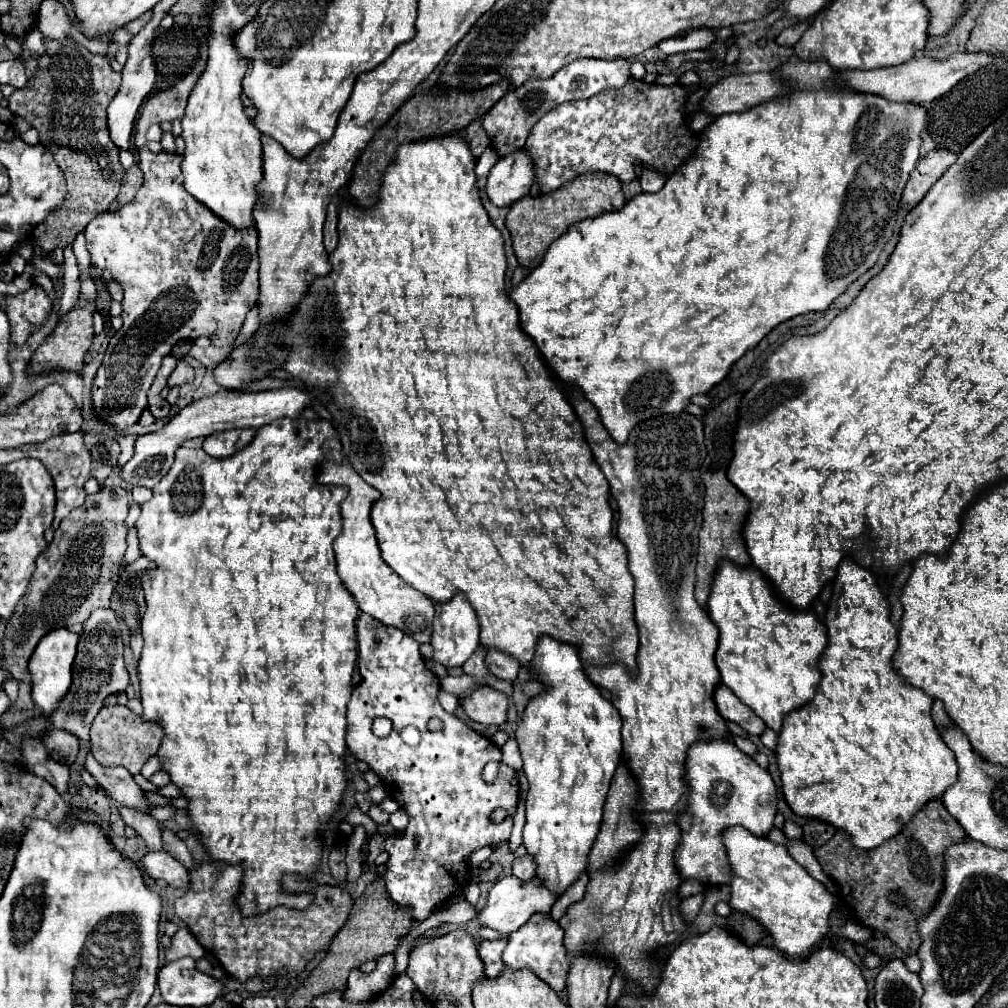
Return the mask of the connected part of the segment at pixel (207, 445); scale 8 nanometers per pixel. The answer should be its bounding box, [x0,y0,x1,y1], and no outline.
[203,429,255,459]

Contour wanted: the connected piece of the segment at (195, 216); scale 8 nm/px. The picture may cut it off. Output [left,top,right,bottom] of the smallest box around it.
[85,147,259,433]

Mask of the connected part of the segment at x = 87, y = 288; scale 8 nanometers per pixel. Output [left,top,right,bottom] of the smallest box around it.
[80,275,97,301]

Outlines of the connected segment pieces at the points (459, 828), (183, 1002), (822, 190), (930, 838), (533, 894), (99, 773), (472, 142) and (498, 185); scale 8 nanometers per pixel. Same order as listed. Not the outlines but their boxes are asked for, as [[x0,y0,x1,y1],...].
[[347,613,519,921],[157,957,277,1007],[509,59,927,445],[815,803,965,955],[477,875,557,935],[85,753,149,811],[465,121,489,159],[485,149,535,207]]

